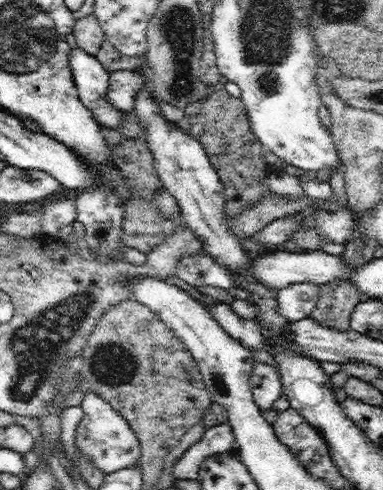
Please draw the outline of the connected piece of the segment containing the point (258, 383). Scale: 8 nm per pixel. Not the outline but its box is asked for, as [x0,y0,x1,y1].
[249,361,284,412]

